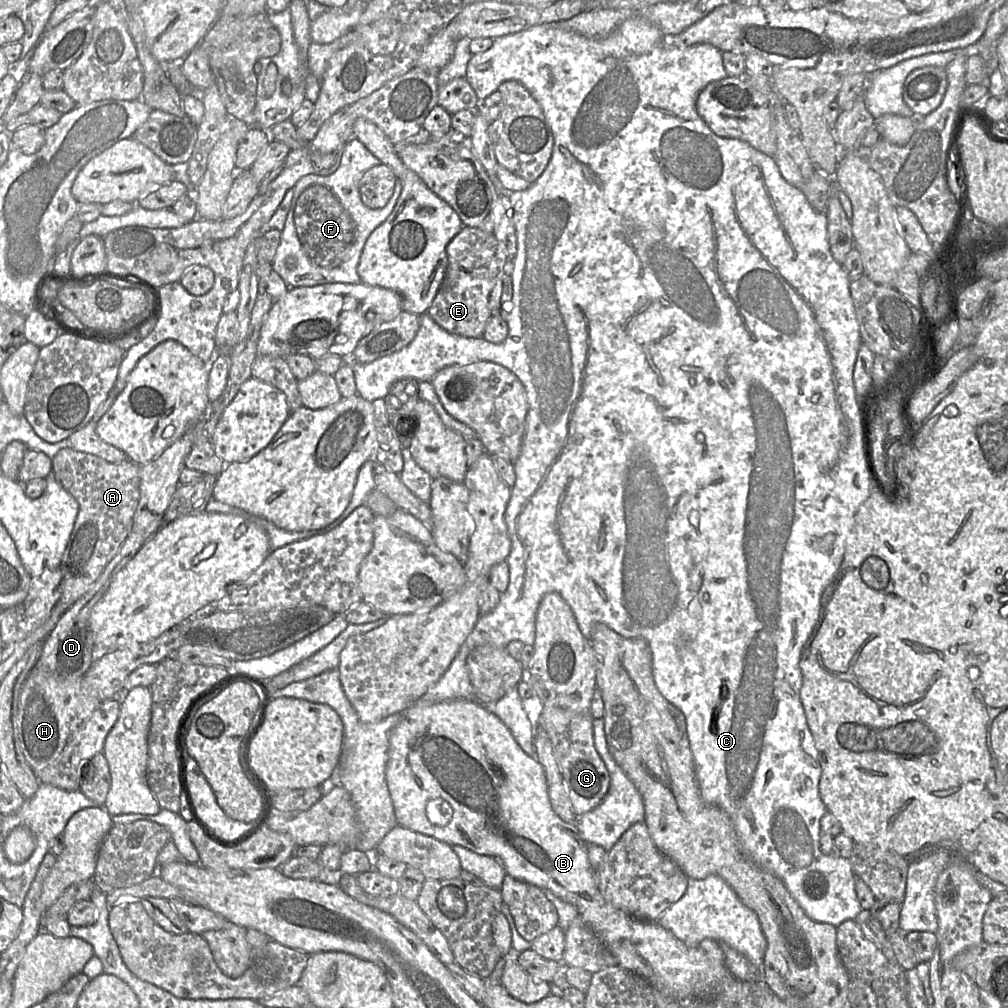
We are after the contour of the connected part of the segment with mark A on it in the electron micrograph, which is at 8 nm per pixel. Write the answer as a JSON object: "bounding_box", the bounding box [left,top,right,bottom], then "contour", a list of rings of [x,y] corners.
{"bounding_box":[46,447,140,633],"contour":[[[66,447],[52,459],[52,474],[76,499],[79,513],[59,565],[63,575],[63,590],[59,601],[46,618],[47,633],[92,586],[117,554],[131,532],[140,498],[140,465],[129,459],[110,463],[96,455]]]}

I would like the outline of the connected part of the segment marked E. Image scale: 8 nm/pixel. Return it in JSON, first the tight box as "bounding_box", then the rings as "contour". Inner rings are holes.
{"bounding_box":[427,226,508,337],"contour":[[[463,226],[448,243],[448,266],[443,282],[427,314],[444,330],[465,337],[481,337],[491,317],[489,296],[497,280],[505,273],[508,260],[502,244],[493,233]]]}

